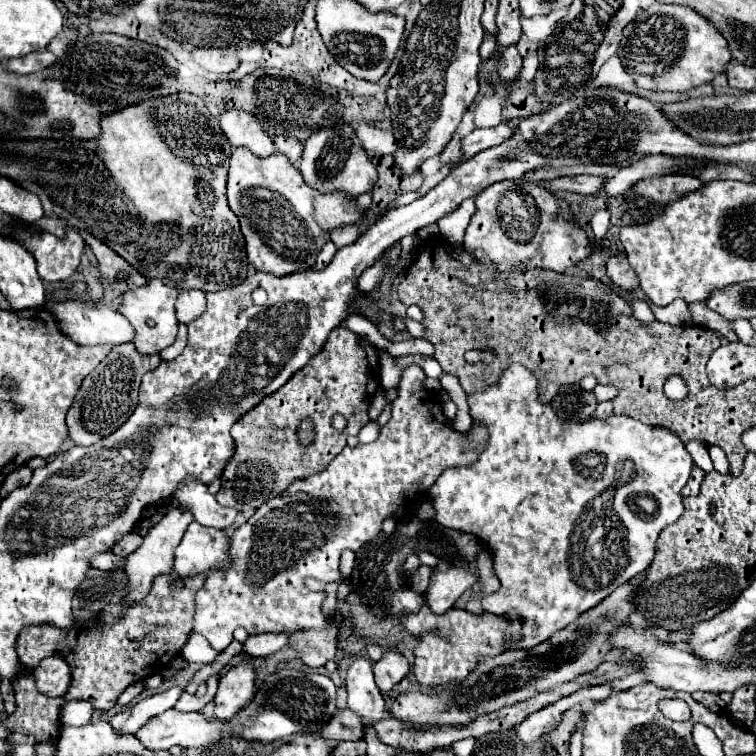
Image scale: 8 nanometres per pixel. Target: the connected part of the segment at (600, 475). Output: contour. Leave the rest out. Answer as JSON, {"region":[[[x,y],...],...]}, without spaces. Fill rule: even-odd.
{"region":[[[512,364],[508,370],[502,372],[502,376],[498,378],[496,384],[492,384],[488,390],[484,392],[474,392],[468,394],[468,406],[470,406],[470,416],[476,424],[482,424],[488,430],[488,440],[486,446],[482,448],[482,452],[478,454],[478,458],[468,464],[468,466],[454,466],[454,468],[446,468],[440,478],[432,484],[432,488],[428,490],[428,498],[432,502],[432,508],[436,512],[436,522],[446,526],[446,528],[458,528],[462,532],[474,534],[476,538],[480,538],[494,554],[494,570],[502,582],[502,588],[490,596],[482,598],[482,608],[484,612],[496,614],[496,616],[504,616],[508,618],[510,612],[516,614],[516,618],[522,624],[520,630],[520,640],[518,642],[508,642],[508,650],[532,650],[536,644],[542,644],[546,640],[550,640],[548,636],[552,636],[554,632],[566,628],[572,620],[576,620],[582,612],[588,612],[590,608],[598,606],[606,596],[610,596],[620,584],[632,580],[634,576],[638,576],[640,572],[644,572],[652,560],[654,560],[654,546],[658,540],[658,534],[662,532],[662,528],[666,528],[668,524],[676,522],[684,508],[682,508],[682,496],[680,490],[684,488],[684,484],[690,478],[690,470],[692,470],[692,458],[688,454],[688,450],[684,448],[684,442],[668,432],[666,428],[660,426],[646,426],[630,416],[618,416],[612,414],[608,418],[590,418],[584,422],[564,422],[560,420],[550,404],[540,402],[538,398],[538,380],[534,378],[534,374],[520,366],[520,364]],[[588,452],[592,456],[592,472],[588,476]]]}

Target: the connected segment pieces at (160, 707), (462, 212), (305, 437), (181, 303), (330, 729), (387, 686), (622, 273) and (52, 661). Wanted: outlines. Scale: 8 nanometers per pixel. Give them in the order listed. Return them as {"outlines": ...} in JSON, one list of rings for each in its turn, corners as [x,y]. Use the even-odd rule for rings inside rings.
{"outlines":[[[[170,688],[162,694],[144,698],[142,702],[130,706],[128,710],[116,714],[110,718],[110,726],[118,732],[118,734],[134,734],[136,730],[140,730],[152,716],[172,708],[176,704],[176,700],[180,698],[182,690],[180,688]]],[[[464,200],[460,208],[456,208],[452,214],[446,214],[440,218],[438,222],[438,228],[440,228],[440,236],[444,240],[448,240],[452,246],[456,245],[459,249],[462,249],[462,236],[474,214],[476,206],[474,206],[474,200]]],[[[302,420],[300,426],[296,428],[296,434],[298,434],[298,444],[310,446],[314,442],[314,424],[310,420]]],[[[182,290],[176,300],[176,318],[182,324],[196,320],[204,312],[204,292],[200,290]]],[[[346,708],[346,710],[338,710],[318,734],[336,742],[338,740],[362,740],[362,724],[360,724],[360,718],[354,718],[354,714],[348,712]]],[[[388,650],[380,662],[374,662],[376,686],[380,688],[382,694],[388,694],[408,674],[408,670],[410,670],[408,660],[396,650]]],[[[624,252],[612,256],[606,264],[606,270],[608,270],[608,278],[622,290],[636,290],[640,280],[636,276],[636,272],[632,270],[632,266],[628,264]]],[[[50,656],[32,670],[36,686],[46,696],[62,696],[70,684],[70,668],[62,656]]]]}

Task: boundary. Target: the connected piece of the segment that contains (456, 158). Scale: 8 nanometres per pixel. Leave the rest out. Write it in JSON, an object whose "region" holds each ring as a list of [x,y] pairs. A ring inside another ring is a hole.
{"region":[[[456,132],[452,136],[452,140],[446,144],[444,152],[442,152],[442,164],[448,164],[448,162],[458,164],[460,162],[460,158],[462,158],[462,148],[460,148],[462,144],[460,144],[460,140],[462,140],[462,134]]]}

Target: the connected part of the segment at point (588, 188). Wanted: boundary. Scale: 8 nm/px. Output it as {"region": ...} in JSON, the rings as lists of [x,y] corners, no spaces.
{"region":[[[576,176],[576,178],[558,178],[552,182],[542,182],[544,188],[550,192],[578,192],[578,194],[598,194],[602,190],[602,184],[606,182],[606,176]]]}

